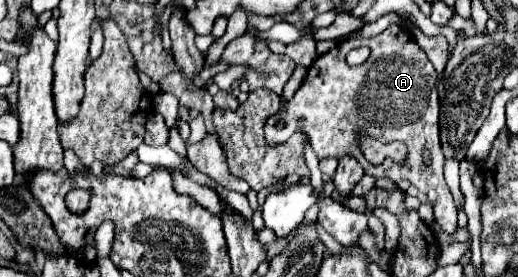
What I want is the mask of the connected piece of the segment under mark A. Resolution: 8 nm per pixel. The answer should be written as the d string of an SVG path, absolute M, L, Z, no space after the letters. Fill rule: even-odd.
M391 25L375 37L353 37L349 41L337 43L325 55L319 55L309 67L305 83L293 95L285 113L273 115L265 125L267 143L281 143L289 139L295 131L305 131L313 141L313 151L319 159L323 157L345 157L351 155L361 163L367 175L375 179L391 179L399 183L403 179L411 181L421 193L429 197L435 211L435 221L447 235L457 229L457 209L453 197L443 179L445 159L439 145L439 97L437 97L437 73L427 59L425 51L415 43L411 31L405 25ZM355 47L369 47L369 59L359 67L349 67L345 63L347 51ZM353 127L363 127L371 137L381 143L403 141L409 149L409 159L405 167L399 167L393 159L385 159L383 165L371 165L357 147L353 137ZM427 147L431 151L431 165L425 167L421 151Z

